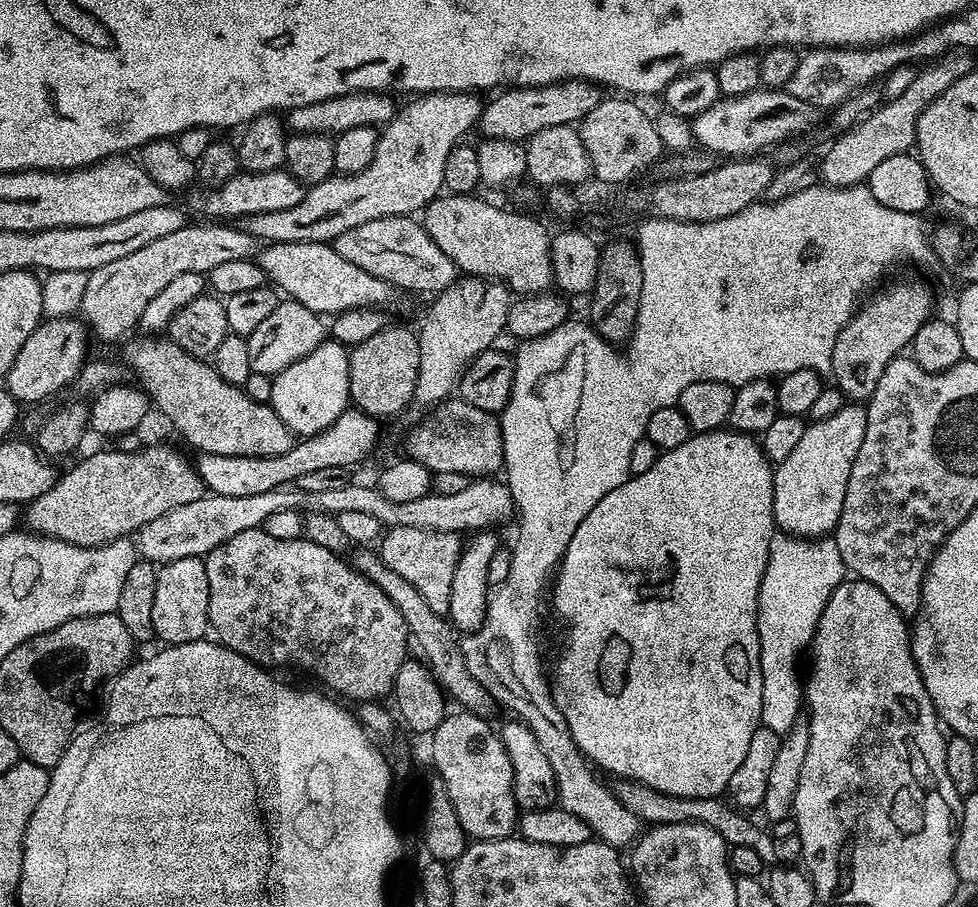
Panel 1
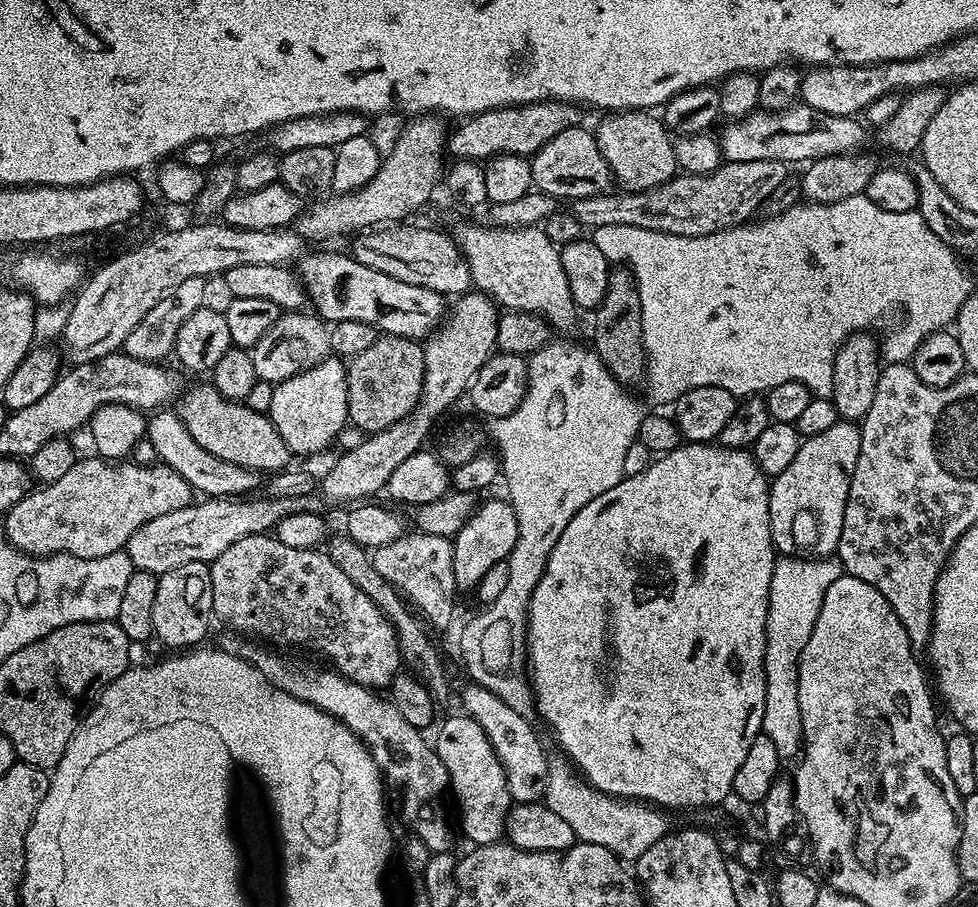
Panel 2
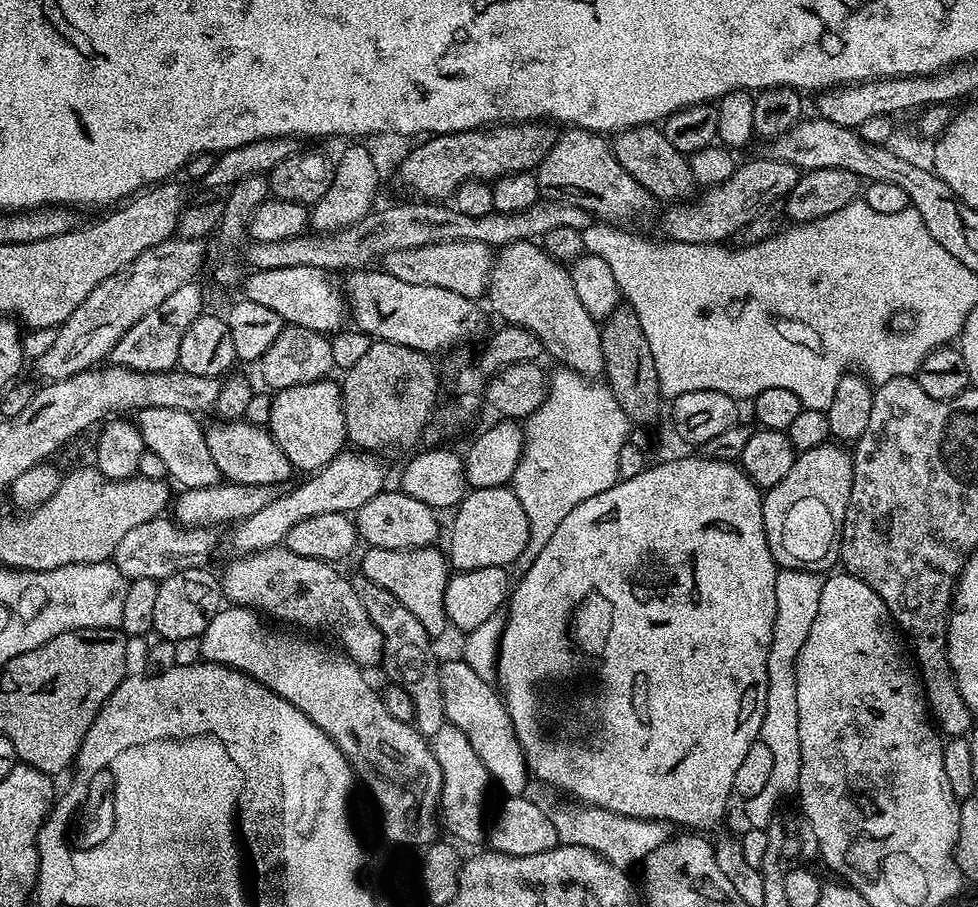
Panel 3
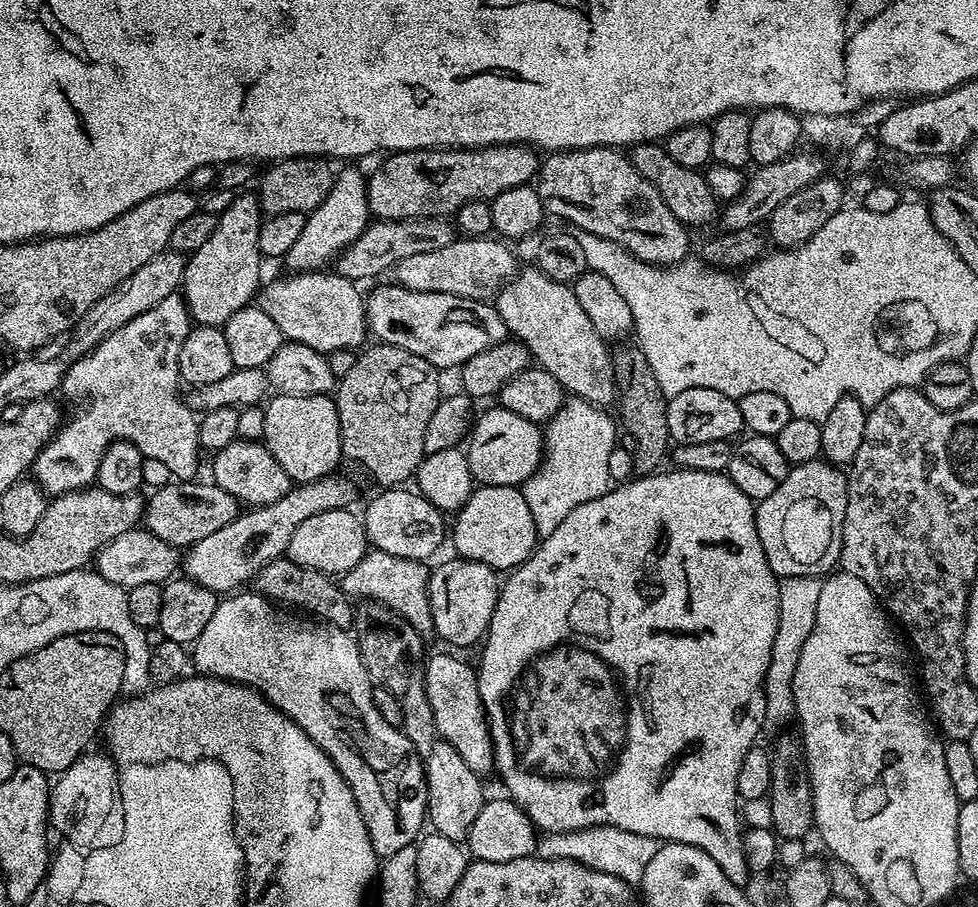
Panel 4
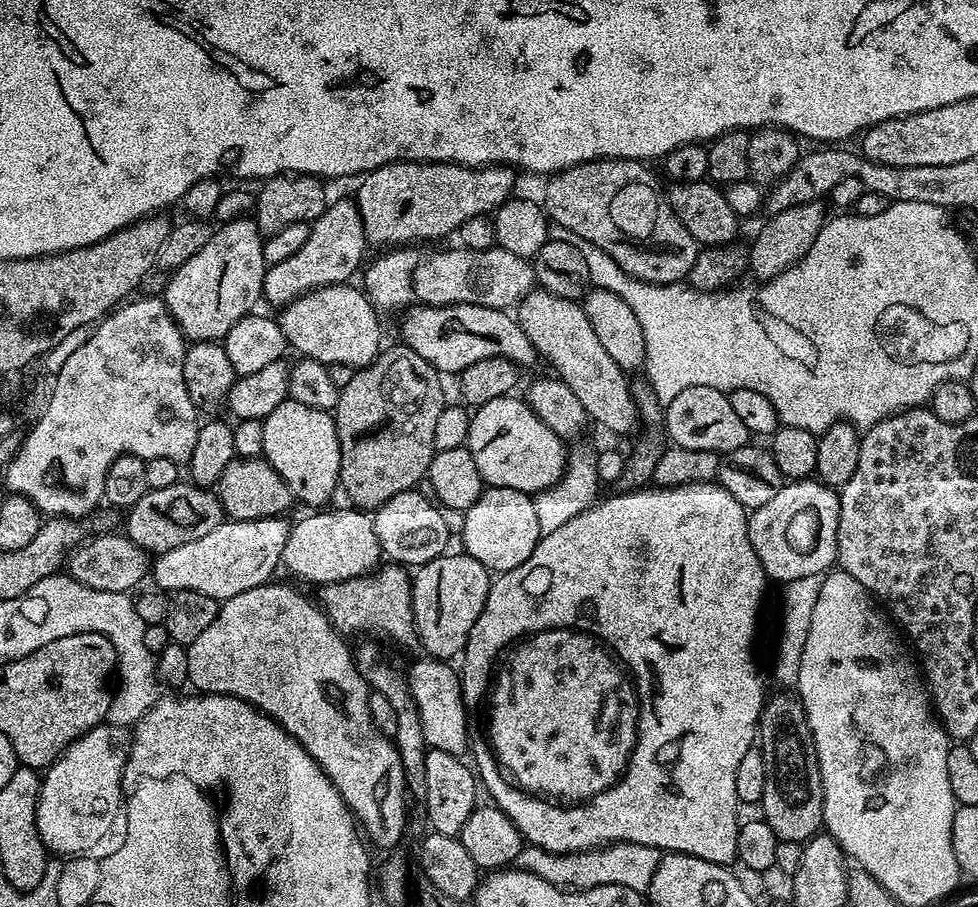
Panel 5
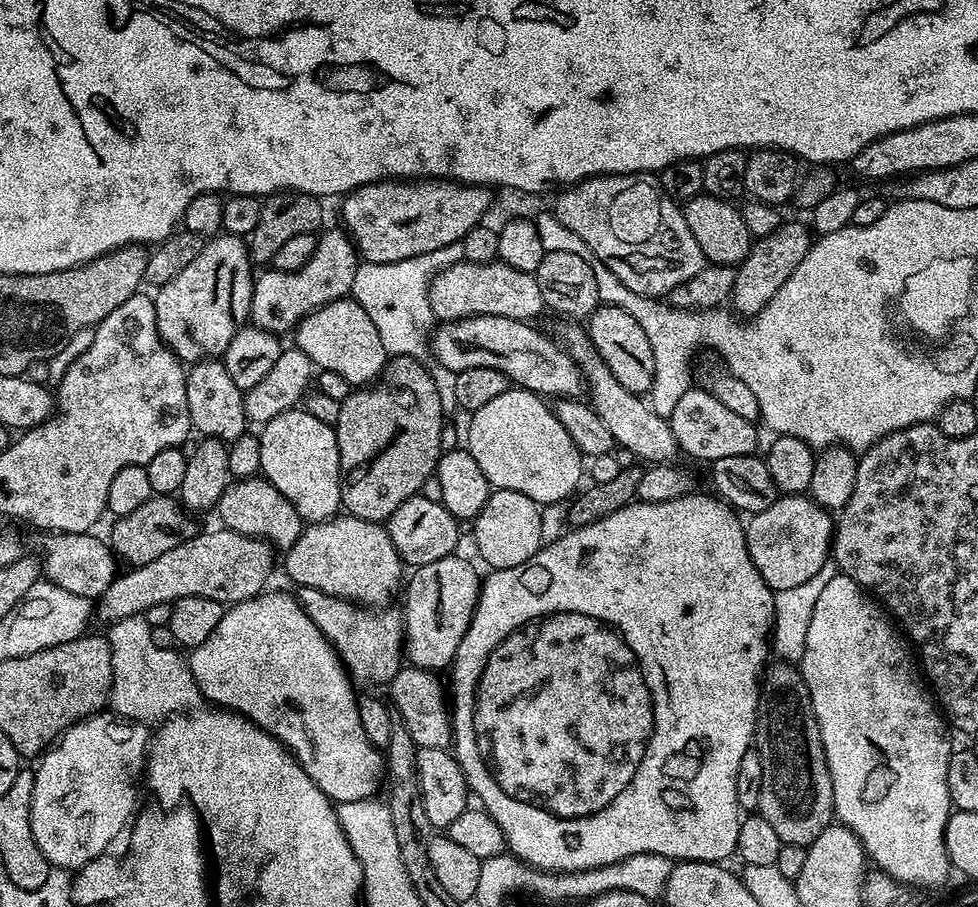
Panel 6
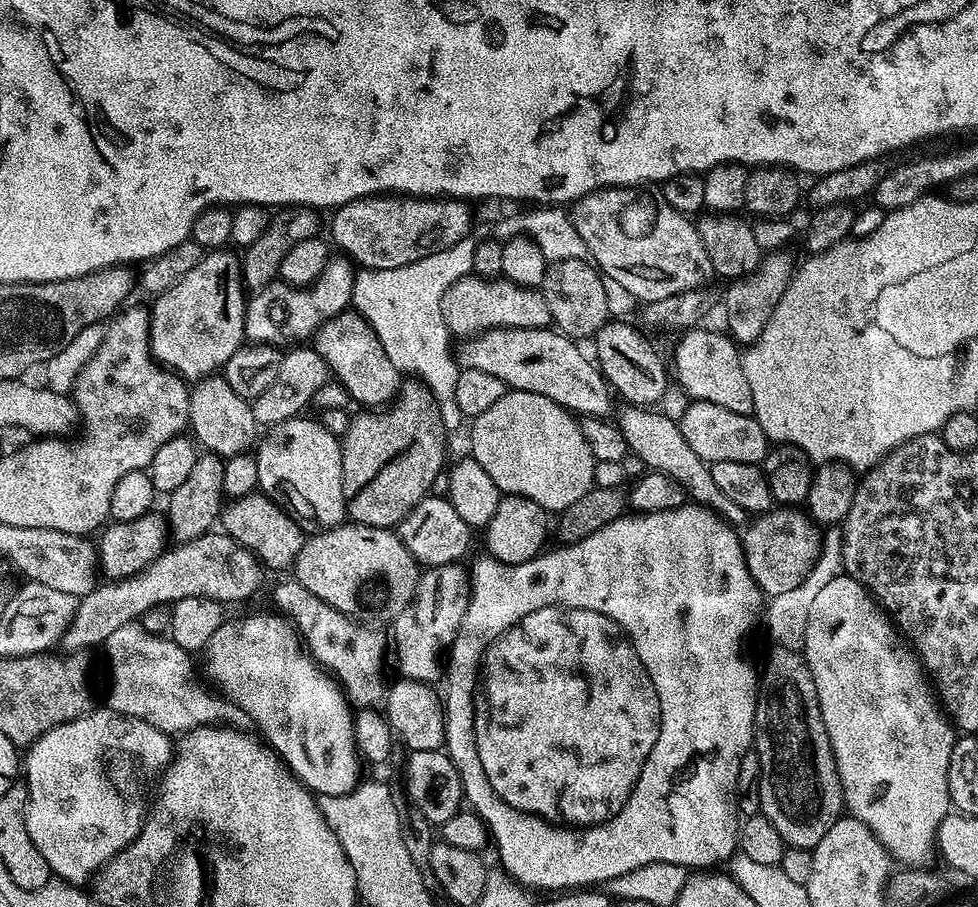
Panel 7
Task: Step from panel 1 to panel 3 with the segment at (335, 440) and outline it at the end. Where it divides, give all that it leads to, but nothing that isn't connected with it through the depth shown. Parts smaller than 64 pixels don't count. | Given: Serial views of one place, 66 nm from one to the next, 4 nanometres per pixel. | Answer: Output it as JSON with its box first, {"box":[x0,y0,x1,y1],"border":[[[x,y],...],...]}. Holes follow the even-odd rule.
{"box":[134,408,222,489],"border":[[[142,408],[134,416],[145,449],[162,458],[167,475],[176,479],[181,489],[215,486],[222,480],[214,458],[210,458],[210,446],[204,441],[205,429],[196,420],[199,419],[193,413],[173,408]]]}

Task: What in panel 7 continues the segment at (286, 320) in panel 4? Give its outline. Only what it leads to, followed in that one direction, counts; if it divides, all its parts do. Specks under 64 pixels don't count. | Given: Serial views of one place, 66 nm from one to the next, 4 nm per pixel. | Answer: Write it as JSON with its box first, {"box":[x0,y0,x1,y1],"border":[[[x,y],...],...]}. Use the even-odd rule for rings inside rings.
{"box":[314,311,402,410],"border":[[[355,311],[341,312],[322,325],[314,337],[314,347],[355,403],[357,400],[365,409],[376,410],[395,401],[402,387],[402,373],[390,362],[386,350],[382,350],[374,330]]]}

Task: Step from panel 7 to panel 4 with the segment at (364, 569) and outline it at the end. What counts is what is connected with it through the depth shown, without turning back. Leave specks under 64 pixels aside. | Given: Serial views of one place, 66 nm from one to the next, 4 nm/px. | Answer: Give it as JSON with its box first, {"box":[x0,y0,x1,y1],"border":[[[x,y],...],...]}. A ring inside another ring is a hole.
{"box":[286,508,369,578],"border":[[[335,508],[306,518],[306,522],[302,522],[302,526],[298,526],[294,534],[290,534],[290,546],[286,556],[298,567],[323,572],[329,578],[336,578],[358,566],[369,548],[363,519],[357,513],[355,516],[348,508]]]}

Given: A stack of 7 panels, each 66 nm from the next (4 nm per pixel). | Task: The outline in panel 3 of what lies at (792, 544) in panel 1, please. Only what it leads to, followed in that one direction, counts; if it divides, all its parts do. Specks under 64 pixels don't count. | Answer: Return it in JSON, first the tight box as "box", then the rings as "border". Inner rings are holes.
{"box":[743,568,825,829],"border":[[[786,568],[776,573],[776,585],[774,586],[774,594],[778,598],[778,606],[776,607],[776,621],[774,622],[774,634],[770,642],[770,650],[768,651],[768,661],[766,662],[766,674],[768,675],[768,685],[766,686],[766,714],[764,721],[760,727],[759,743],[766,745],[770,749],[770,754],[774,754],[774,770],[770,770],[770,782],[766,782],[766,790],[762,790],[758,794],[754,794],[754,798],[743,801],[744,816],[748,819],[746,822],[748,828],[767,829],[769,822],[777,815],[776,807],[780,804],[780,799],[788,795],[790,792],[795,793],[800,783],[800,743],[798,742],[798,678],[796,677],[796,667],[798,666],[798,654],[802,654],[802,646],[806,643],[806,638],[810,635],[810,626],[814,626],[814,618],[818,615],[818,602],[822,599],[822,586],[825,577],[819,572],[803,572],[802,570],[794,570]]]}

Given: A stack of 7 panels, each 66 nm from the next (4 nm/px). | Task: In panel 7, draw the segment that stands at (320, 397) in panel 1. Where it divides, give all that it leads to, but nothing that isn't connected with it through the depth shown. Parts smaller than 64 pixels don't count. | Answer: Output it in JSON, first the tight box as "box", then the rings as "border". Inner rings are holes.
{"box":[254,415,346,530],"border":[[[303,415],[292,416],[281,424],[271,425],[265,436],[263,433],[254,452],[258,488],[287,508],[301,525],[313,524],[316,530],[337,528],[346,520],[341,441],[319,419],[304,419]]]}

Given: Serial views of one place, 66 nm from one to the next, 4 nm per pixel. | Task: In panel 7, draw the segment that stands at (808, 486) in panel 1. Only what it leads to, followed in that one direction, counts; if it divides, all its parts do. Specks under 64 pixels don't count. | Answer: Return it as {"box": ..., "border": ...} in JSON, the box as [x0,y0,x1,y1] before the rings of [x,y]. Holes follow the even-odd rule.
{"box":[743,506,822,598],"border":[[[792,506],[773,507],[771,512],[757,515],[743,529],[746,566],[750,570],[750,578],[754,578],[765,597],[771,598],[786,594],[786,590],[794,590],[794,586],[798,586],[804,581],[806,574],[810,574],[820,557],[822,547],[822,536],[815,531],[819,532],[807,515]]]}

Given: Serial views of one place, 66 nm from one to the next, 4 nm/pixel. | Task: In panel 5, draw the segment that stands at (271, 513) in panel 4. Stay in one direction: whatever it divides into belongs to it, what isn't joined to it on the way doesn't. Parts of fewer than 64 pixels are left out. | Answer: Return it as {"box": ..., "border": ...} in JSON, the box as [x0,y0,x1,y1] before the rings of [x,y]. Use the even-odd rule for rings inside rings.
{"box":[150,516,290,602],"border":[[[267,516],[261,520],[225,519],[218,530],[210,530],[203,538],[194,538],[194,542],[186,542],[186,546],[174,546],[174,550],[161,552],[155,557],[150,568],[150,580],[157,589],[169,594],[194,590],[198,594],[206,594],[218,602],[234,598],[234,594],[243,594],[245,590],[254,590],[254,586],[262,586],[273,579],[276,567],[281,567],[286,538],[290,527],[287,519],[278,516]]]}

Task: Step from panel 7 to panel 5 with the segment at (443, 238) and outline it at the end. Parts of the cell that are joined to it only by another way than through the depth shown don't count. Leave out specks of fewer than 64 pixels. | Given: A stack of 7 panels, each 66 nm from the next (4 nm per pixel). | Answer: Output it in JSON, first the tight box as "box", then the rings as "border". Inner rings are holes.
{"box":[354,160,518,246],"border":[[[396,160],[393,164],[386,166],[378,166],[372,172],[363,173],[359,177],[360,185],[356,188],[354,199],[356,209],[362,218],[362,226],[364,227],[364,236],[368,239],[369,245],[375,244],[390,244],[386,246],[412,246],[417,242],[415,240],[440,240],[443,236],[459,233],[462,222],[470,222],[470,218],[475,216],[488,216],[495,213],[496,209],[501,208],[507,200],[513,195],[512,192],[516,188],[516,176],[518,177],[517,169],[506,164],[490,164],[483,168],[467,168],[461,164],[425,164],[422,160]]]}

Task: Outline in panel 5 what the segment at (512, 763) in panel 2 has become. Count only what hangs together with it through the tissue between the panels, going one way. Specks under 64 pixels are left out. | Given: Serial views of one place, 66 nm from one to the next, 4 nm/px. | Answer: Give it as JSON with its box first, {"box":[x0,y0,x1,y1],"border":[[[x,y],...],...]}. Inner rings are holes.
{"box":[407,658,469,757],"border":[[[423,658],[412,669],[407,669],[408,689],[418,706],[422,718],[422,734],[429,748],[446,750],[452,756],[463,757],[468,744],[469,709],[464,707],[464,691],[460,685],[460,672],[452,669],[449,661]]]}

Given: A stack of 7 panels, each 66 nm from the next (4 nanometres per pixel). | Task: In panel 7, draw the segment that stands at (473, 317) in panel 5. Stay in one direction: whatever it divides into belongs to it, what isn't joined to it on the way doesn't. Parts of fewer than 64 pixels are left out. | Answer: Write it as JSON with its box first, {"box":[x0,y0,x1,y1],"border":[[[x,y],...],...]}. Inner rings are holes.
{"box":[458,327,614,418],"border":[[[555,327],[546,328],[495,328],[489,332],[482,332],[467,341],[464,349],[459,349],[458,360],[463,367],[474,370],[486,370],[486,374],[494,374],[494,378],[502,378],[502,382],[509,389],[530,394],[542,394],[554,402],[558,402],[577,417],[608,418],[612,415],[612,400],[614,393],[608,387],[608,381],[600,373],[599,367],[591,359],[584,357],[579,343],[571,336],[564,335]]]}

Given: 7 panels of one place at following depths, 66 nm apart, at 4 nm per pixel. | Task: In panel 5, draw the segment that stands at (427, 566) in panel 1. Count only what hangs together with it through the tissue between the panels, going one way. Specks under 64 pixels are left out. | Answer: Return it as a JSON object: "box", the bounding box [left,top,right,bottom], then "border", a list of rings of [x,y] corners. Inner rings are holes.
{"box":[319,562,413,640],"border":[[[388,562],[371,574],[325,584],[319,592],[319,603],[337,632],[385,632],[392,640],[413,639],[412,576],[405,565]]]}

